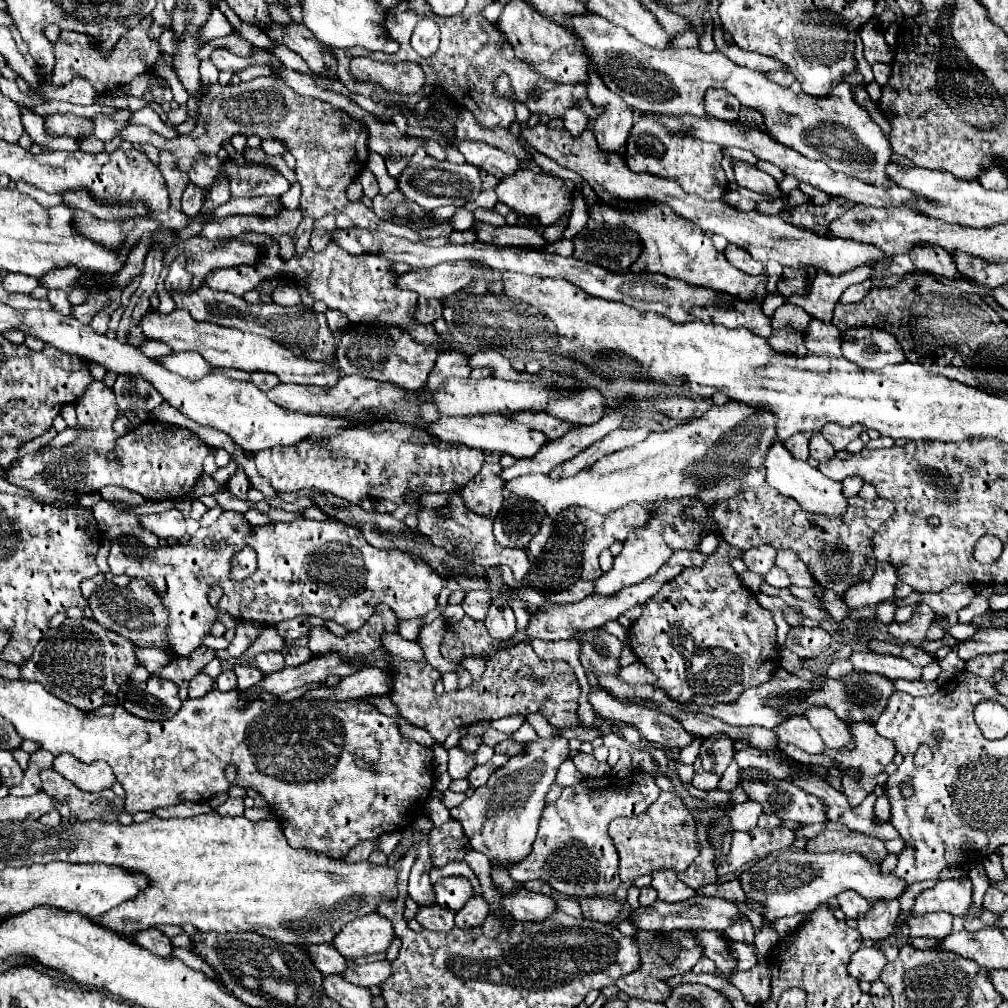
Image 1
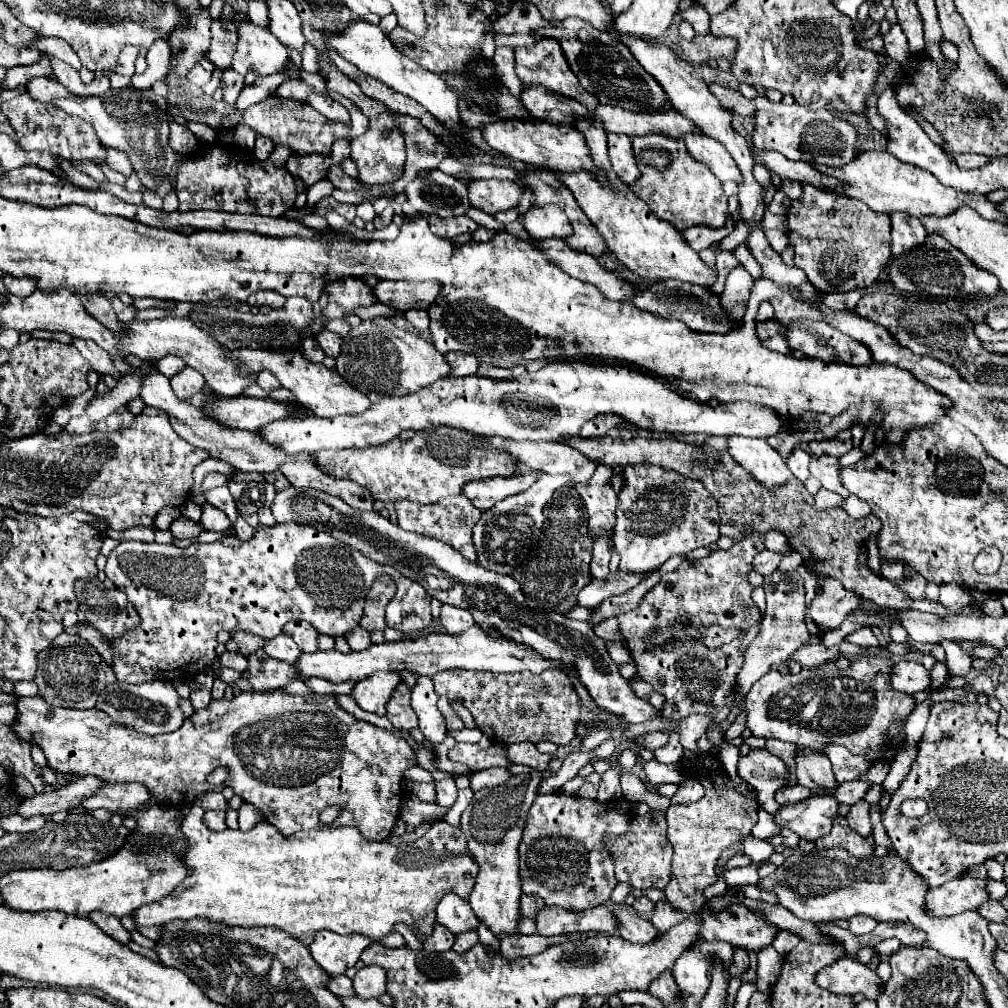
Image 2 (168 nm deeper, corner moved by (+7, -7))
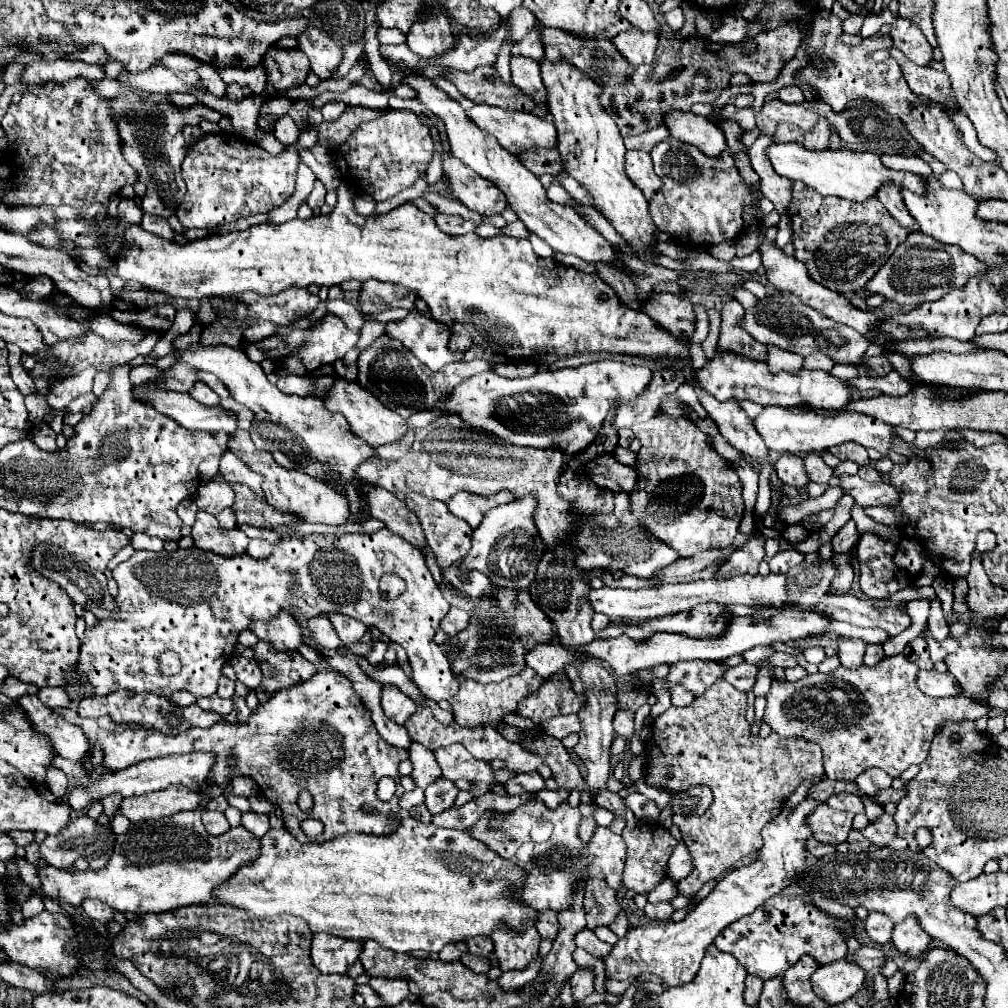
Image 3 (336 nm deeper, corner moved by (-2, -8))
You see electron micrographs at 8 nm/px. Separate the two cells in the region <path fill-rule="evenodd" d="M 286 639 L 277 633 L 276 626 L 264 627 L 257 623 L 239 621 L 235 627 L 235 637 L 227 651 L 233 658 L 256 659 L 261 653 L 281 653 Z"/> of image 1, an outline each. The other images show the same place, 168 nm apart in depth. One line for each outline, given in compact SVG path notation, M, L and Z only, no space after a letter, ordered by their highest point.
M239 621L235 627L235 637L229 643L227 651L233 658L242 659L243 653L255 643L264 625Z
M276 626L264 627L255 643L243 653L242 659L256 659L259 654L266 652L281 653L286 642L286 639L277 633Z

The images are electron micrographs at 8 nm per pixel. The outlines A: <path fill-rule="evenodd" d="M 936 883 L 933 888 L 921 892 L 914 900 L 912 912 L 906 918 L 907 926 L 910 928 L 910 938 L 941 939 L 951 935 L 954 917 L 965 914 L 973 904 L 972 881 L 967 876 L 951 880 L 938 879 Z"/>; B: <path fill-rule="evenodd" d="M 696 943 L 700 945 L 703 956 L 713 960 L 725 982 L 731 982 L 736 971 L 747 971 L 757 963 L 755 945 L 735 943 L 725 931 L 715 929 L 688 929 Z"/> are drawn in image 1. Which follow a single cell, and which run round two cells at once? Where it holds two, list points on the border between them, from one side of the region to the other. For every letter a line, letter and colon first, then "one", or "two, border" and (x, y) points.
A: two, border (911, 912), (923, 914), (928, 911), (938, 910), (945, 911), (953, 917)
B: two, border (732, 942), (733, 956), (737, 961), (738, 969)

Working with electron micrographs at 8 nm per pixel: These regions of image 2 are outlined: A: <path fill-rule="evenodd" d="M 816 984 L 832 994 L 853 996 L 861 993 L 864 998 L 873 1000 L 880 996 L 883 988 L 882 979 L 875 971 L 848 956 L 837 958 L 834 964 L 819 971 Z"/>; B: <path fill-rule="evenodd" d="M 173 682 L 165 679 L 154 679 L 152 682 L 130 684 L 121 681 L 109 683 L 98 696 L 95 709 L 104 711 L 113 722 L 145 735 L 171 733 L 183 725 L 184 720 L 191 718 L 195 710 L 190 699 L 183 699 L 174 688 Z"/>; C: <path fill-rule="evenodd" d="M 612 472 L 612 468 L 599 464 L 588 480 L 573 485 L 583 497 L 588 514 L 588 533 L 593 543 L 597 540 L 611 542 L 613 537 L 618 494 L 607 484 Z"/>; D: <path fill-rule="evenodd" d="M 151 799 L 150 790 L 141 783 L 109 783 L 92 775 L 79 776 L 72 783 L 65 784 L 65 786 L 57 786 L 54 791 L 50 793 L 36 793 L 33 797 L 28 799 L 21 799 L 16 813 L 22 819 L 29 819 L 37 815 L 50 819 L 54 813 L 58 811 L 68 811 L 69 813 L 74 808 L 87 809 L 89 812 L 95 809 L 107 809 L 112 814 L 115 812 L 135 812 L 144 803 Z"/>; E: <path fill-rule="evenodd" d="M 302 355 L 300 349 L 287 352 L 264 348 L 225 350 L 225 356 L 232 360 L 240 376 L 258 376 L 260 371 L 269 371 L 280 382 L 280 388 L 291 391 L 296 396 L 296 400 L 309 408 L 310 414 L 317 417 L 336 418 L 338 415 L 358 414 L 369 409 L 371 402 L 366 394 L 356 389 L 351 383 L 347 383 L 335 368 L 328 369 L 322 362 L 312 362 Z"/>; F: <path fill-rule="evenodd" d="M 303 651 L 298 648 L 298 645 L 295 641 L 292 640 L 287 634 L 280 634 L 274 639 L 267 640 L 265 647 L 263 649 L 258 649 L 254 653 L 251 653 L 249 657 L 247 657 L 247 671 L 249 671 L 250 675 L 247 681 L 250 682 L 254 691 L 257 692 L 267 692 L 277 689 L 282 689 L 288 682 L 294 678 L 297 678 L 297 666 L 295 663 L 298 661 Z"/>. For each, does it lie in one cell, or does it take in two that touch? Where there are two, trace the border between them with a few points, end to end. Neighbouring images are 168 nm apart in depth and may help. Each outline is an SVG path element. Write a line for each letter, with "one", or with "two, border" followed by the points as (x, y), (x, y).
A: one
B: one
C: one
D: two, border (103, 781), (92, 794), (88, 795), (80, 803), (81, 805)
E: one
F: two, border (263, 648), (270, 656), (294, 665)

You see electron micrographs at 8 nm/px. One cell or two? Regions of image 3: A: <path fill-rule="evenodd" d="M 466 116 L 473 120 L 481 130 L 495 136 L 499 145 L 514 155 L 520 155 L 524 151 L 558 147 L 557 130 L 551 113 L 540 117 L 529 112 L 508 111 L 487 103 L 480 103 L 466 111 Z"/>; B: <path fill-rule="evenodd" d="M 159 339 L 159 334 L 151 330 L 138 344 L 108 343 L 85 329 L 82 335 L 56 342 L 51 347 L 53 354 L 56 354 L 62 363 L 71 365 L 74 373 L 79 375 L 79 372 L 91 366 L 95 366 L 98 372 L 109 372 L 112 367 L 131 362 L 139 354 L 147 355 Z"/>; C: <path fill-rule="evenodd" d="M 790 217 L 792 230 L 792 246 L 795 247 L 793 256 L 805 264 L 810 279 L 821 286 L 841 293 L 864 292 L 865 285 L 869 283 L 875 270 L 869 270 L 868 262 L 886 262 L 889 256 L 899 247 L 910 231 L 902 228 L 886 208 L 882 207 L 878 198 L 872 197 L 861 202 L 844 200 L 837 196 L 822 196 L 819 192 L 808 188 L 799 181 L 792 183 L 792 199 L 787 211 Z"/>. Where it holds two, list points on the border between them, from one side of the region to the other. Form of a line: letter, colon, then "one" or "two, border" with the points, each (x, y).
A: one
B: one
C: one

